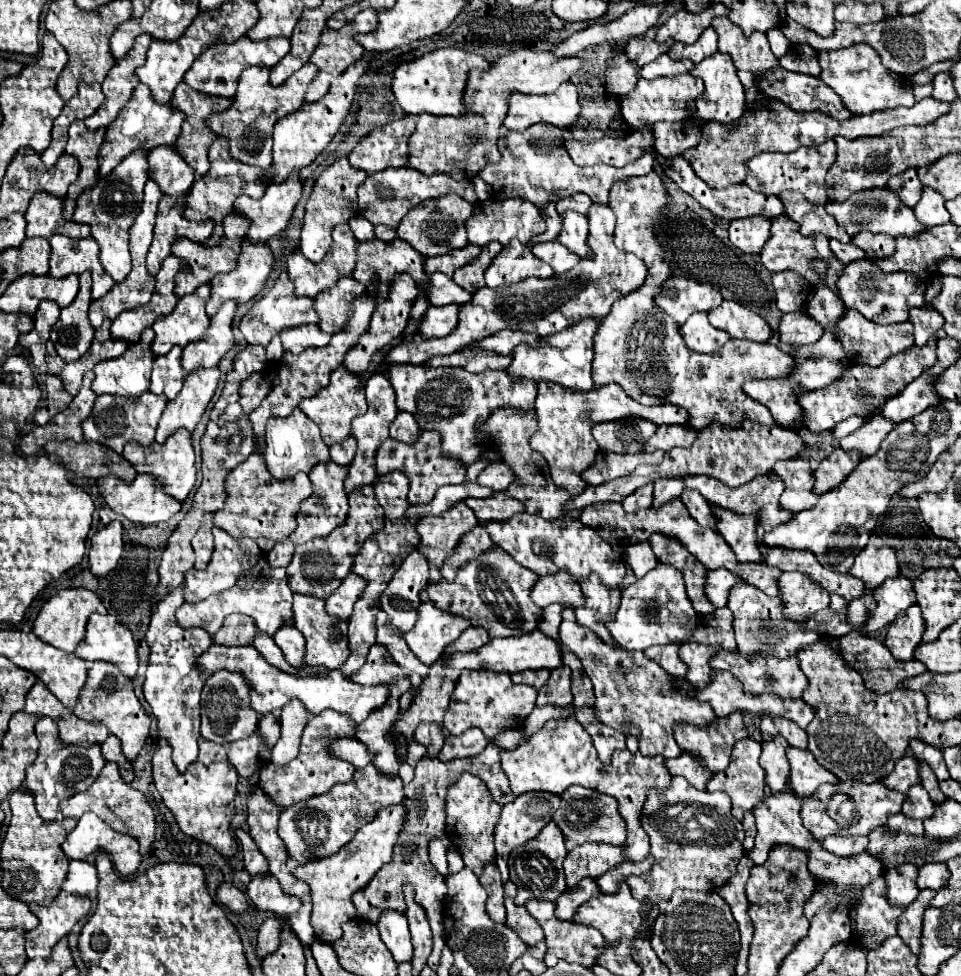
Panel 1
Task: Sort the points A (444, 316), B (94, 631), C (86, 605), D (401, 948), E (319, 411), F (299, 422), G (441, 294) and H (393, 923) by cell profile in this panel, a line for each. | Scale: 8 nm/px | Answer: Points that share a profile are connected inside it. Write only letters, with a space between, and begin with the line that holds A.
A
B
C
D H
E
F
G

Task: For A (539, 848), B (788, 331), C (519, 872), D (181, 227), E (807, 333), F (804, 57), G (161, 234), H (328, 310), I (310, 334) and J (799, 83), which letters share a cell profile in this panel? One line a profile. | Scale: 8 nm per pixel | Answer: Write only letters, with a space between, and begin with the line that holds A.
A C
B E
D G
F
H
I
J

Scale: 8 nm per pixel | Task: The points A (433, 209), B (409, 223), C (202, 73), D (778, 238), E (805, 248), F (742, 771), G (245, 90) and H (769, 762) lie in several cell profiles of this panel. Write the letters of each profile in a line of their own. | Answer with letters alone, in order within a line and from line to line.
A B
C
D E
F
G
H

